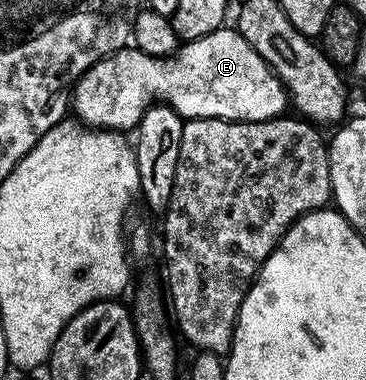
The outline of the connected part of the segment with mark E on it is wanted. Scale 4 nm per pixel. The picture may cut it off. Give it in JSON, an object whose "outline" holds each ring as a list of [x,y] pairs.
{"outline":[[[237,29],[213,30],[208,36],[179,45],[166,58],[148,56],[137,48],[123,48],[102,58],[81,75],[72,91],[71,105],[75,117],[91,129],[130,132],[138,125],[144,112],[155,104],[171,106],[183,120],[192,118],[223,118],[229,122],[263,122],[285,115],[288,95],[285,86],[263,58],[244,40]]]}

